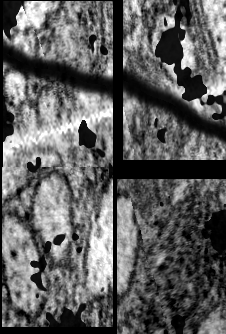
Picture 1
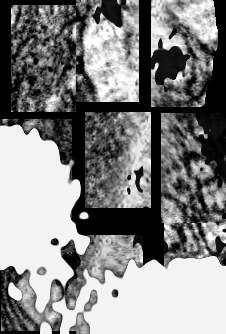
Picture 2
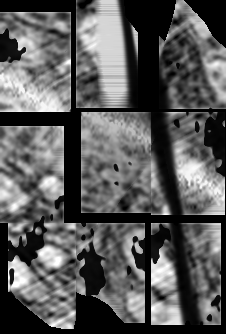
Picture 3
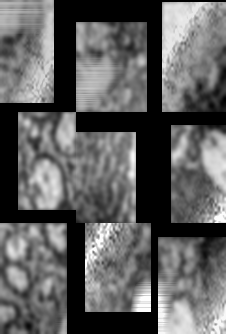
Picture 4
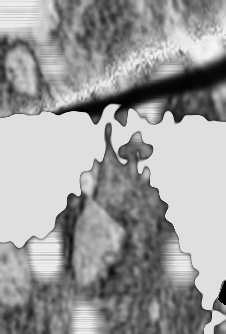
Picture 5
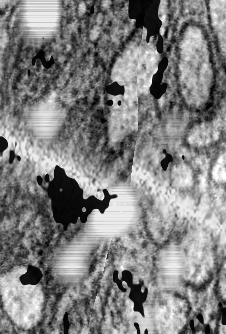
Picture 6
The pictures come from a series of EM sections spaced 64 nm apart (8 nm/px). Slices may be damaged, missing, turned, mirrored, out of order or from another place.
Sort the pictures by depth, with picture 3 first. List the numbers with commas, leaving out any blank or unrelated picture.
3, 2, 6, 4, 1, 5

